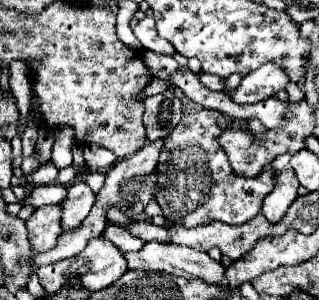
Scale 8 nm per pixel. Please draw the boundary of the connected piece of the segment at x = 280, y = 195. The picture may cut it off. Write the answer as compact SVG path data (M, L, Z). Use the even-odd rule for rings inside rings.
M290 154L278 156L272 162L272 172L274 172L274 190L264 198L262 204L262 214L272 222L280 222L282 216L286 214L288 206L296 200L296 190L300 186L300 182L296 180L296 174L290 166Z

